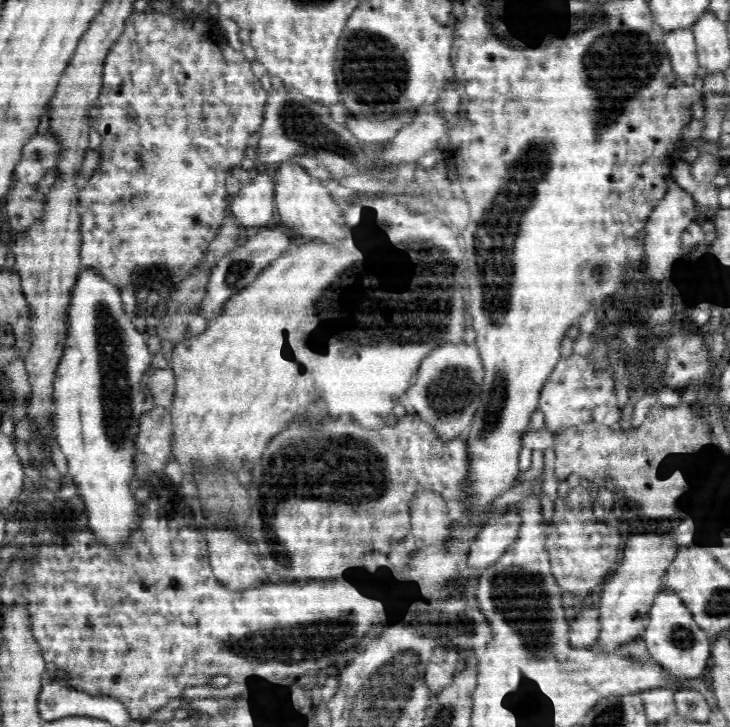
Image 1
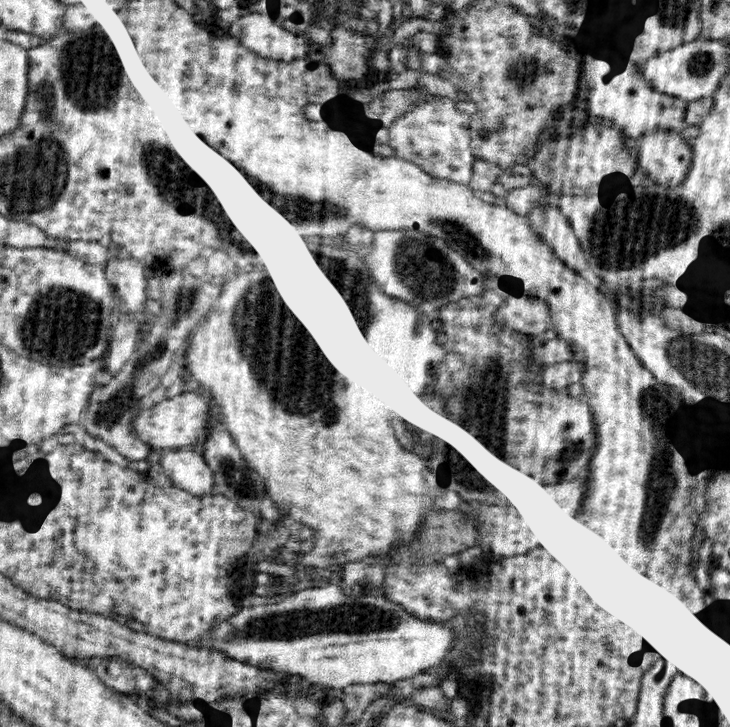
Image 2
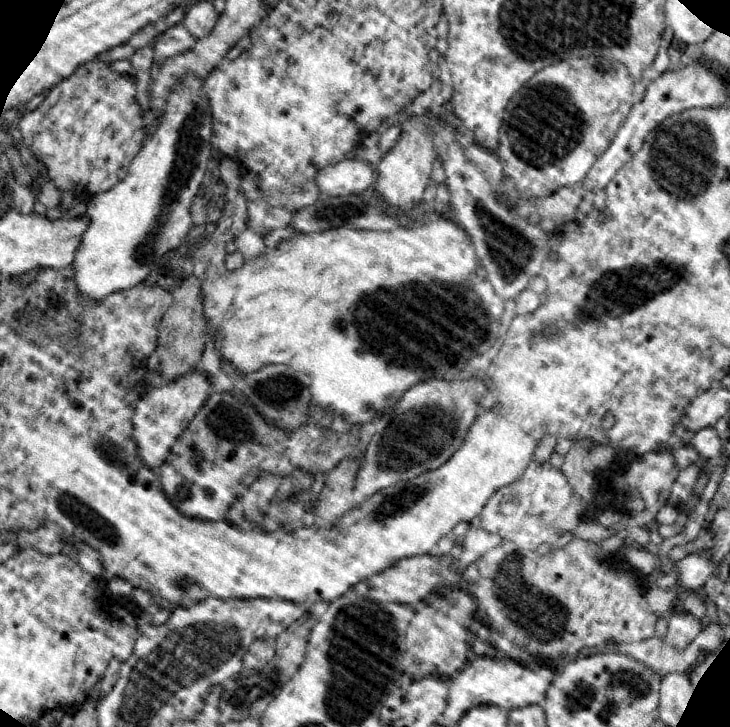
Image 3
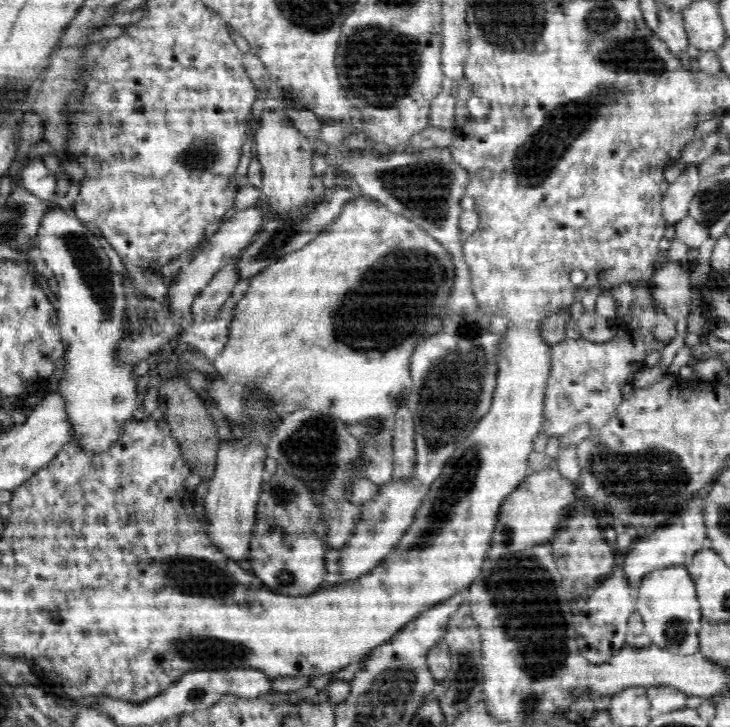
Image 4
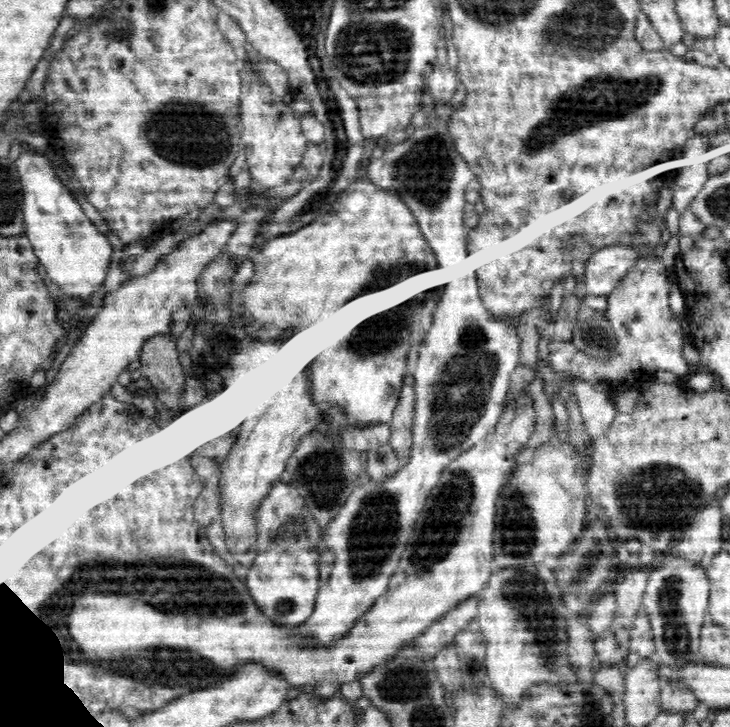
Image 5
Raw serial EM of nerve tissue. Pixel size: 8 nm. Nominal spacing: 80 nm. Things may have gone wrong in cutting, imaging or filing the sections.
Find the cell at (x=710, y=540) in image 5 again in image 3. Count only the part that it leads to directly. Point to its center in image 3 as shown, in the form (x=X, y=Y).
(x=509, y=686)

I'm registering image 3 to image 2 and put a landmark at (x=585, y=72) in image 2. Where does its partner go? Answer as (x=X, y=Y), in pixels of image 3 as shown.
(x=517, y=666)

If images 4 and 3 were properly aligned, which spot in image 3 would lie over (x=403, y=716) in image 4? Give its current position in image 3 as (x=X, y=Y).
(x=197, y=676)

